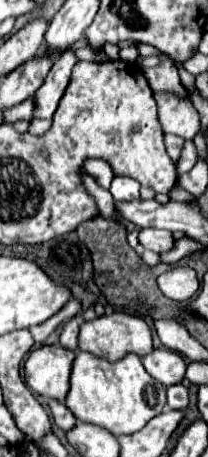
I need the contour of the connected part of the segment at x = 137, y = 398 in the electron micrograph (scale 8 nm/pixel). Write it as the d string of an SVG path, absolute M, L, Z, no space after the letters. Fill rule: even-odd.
M78 352L66 400L70 412L78 420L102 426L114 436L122 436L142 430L166 408L166 388L144 370L136 354L128 354L118 362L108 362L94 354Z

